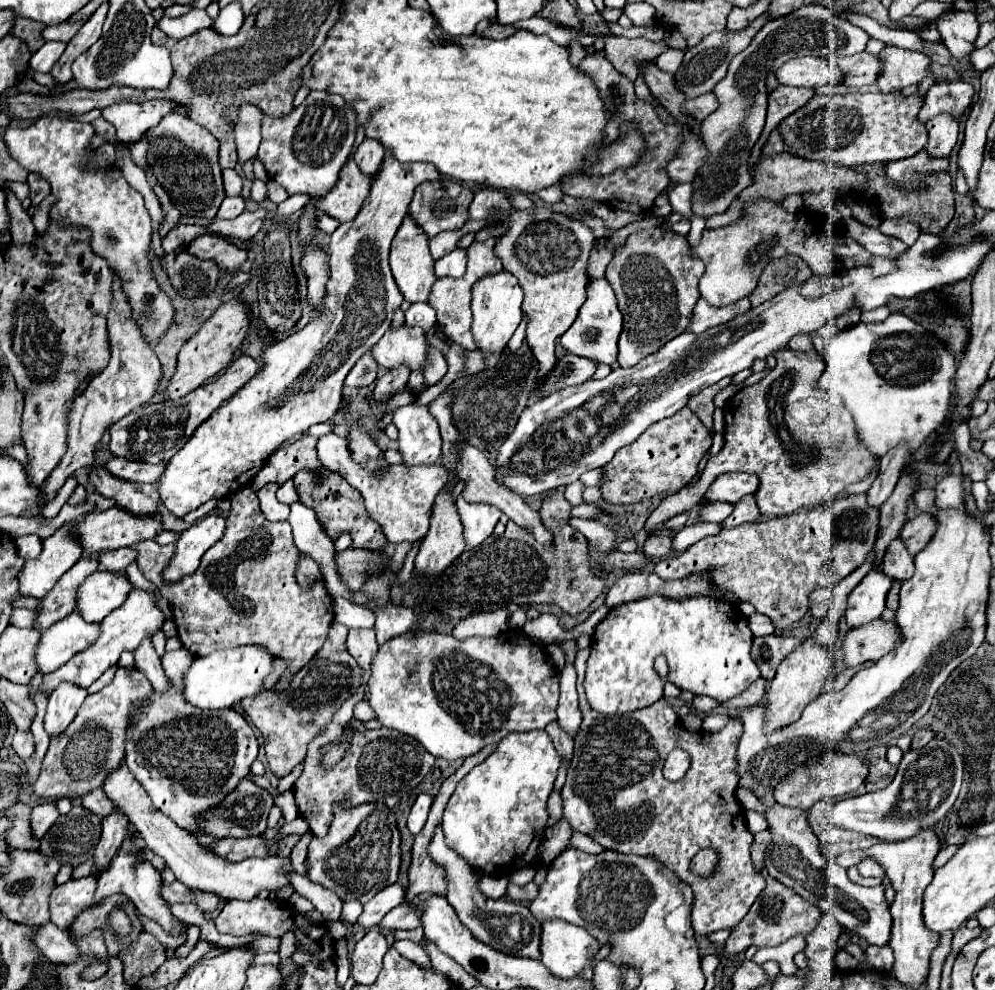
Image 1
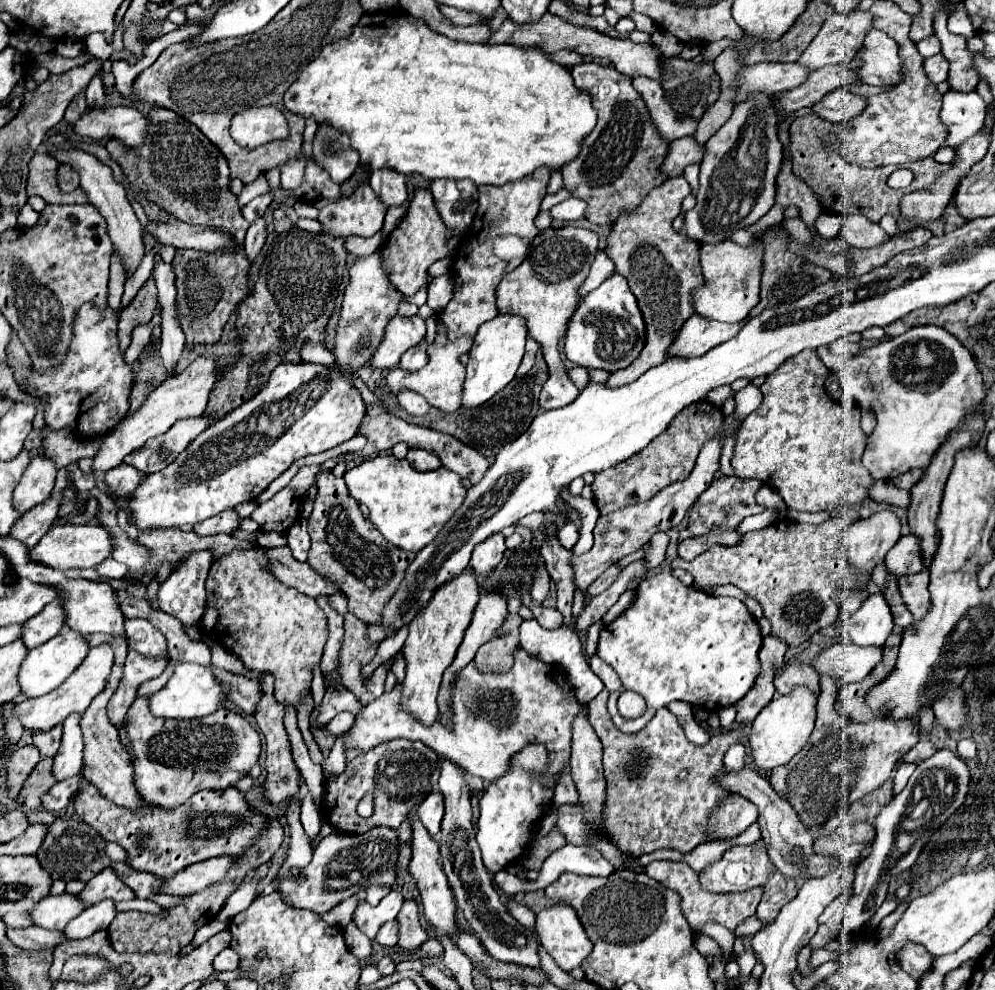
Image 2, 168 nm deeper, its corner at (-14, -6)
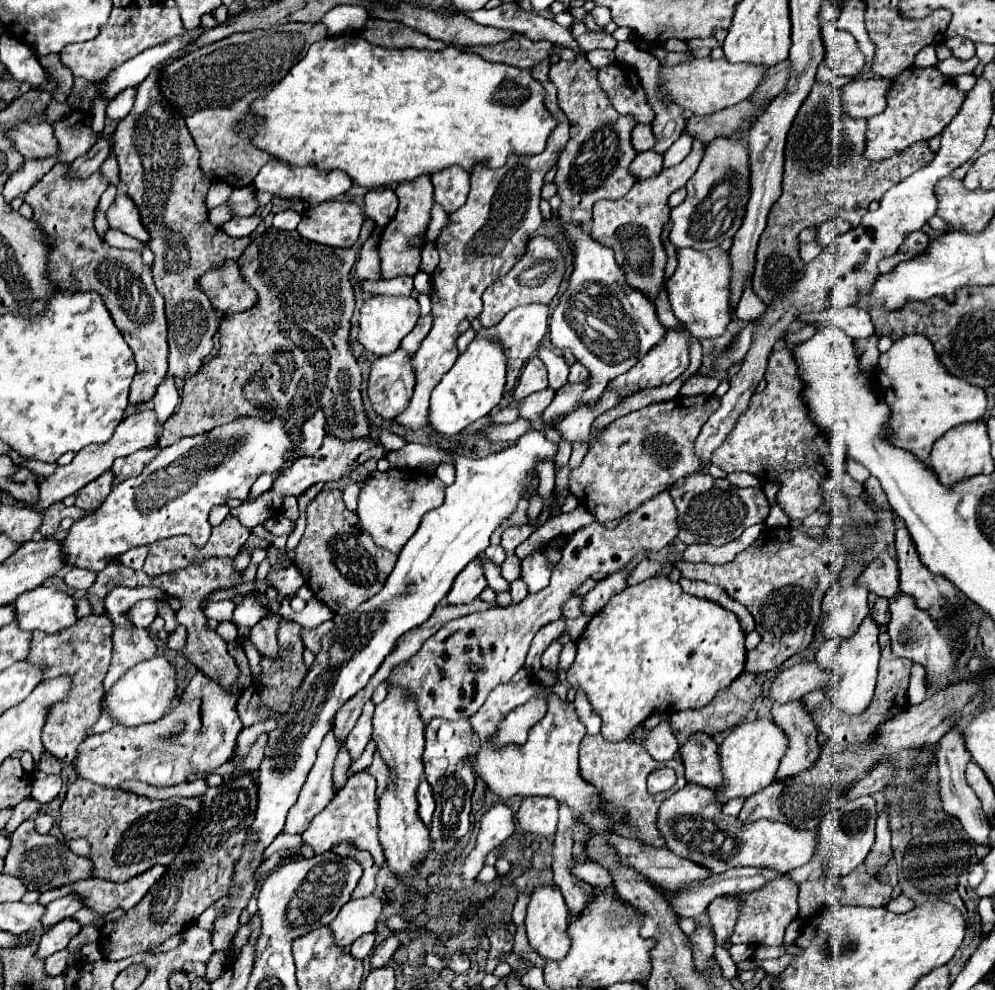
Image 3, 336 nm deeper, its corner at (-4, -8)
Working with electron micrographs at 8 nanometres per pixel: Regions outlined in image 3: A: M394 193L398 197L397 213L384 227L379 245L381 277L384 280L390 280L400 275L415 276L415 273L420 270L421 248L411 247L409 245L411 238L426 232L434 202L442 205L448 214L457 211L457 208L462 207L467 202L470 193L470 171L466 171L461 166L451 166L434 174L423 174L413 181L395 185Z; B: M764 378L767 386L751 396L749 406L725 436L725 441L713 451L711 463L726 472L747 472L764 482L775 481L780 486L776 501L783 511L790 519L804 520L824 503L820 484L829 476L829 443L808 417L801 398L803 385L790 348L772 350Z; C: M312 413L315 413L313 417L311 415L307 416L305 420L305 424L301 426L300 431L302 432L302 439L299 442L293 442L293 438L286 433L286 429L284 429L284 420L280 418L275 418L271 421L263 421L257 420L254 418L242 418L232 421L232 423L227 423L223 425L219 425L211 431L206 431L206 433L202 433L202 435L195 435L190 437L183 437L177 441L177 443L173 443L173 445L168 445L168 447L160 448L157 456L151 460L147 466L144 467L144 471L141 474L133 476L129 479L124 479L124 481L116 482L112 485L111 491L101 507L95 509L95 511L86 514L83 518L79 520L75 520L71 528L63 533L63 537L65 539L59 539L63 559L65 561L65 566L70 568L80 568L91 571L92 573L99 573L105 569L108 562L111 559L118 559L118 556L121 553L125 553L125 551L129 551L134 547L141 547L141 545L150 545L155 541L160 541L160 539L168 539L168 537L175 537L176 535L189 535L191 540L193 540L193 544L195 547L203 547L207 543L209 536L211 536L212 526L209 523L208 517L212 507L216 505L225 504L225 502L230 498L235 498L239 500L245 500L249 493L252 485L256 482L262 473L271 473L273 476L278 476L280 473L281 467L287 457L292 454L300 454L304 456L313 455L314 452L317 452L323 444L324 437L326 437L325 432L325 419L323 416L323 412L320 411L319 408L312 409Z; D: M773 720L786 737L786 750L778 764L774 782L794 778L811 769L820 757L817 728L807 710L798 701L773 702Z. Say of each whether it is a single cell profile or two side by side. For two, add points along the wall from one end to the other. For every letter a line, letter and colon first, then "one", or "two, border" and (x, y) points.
A: two, border (432, 174), (430, 178), (434, 201)
B: one
C: one
D: one

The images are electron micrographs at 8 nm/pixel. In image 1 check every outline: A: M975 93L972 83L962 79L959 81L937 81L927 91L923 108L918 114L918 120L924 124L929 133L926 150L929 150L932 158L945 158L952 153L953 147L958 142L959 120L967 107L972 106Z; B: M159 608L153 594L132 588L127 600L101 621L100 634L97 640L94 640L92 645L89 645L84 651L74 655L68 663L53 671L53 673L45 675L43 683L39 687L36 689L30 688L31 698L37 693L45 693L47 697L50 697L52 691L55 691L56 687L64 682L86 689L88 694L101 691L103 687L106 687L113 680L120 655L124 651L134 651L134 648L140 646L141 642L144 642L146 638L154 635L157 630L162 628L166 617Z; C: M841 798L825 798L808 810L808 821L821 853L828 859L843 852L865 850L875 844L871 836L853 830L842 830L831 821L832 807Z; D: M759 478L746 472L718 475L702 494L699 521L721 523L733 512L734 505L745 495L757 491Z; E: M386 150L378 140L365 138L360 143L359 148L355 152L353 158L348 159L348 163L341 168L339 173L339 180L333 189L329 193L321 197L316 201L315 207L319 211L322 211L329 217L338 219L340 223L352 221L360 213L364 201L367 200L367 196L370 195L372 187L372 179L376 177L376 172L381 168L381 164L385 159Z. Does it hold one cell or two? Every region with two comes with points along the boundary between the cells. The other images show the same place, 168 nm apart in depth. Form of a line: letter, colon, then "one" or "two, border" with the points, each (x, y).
A: two, border (958, 120), (949, 113), (940, 113), (930, 118), (924, 124)
B: two, border (116, 666), (110, 666), (88, 689)
C: one
D: two, border (702, 503), (719, 501), (730, 502), (733, 505)
E: two, border (352, 158), (358, 168), (371, 179)

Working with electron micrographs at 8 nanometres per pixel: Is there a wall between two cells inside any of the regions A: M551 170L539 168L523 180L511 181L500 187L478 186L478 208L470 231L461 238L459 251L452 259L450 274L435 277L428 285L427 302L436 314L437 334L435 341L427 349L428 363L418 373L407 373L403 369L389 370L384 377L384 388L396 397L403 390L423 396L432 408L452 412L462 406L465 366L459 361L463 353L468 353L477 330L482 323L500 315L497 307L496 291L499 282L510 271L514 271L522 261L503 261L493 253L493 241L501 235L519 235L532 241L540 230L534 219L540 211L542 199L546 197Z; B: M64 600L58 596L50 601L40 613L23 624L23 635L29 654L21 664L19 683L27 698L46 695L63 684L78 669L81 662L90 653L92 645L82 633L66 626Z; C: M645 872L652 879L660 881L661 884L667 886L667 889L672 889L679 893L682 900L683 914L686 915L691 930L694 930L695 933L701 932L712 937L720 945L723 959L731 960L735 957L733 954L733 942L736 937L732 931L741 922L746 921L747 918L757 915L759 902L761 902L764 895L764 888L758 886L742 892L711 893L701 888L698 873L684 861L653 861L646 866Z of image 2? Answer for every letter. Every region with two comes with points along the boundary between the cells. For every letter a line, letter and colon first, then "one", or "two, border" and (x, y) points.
A: two, border (451, 273), (453, 284), (452, 296), (448, 303), (436, 314)
B: two, border (65, 626), (45, 642), (29, 650)
C: two, border (731, 931), (719, 923), (710, 921), (701, 932)

